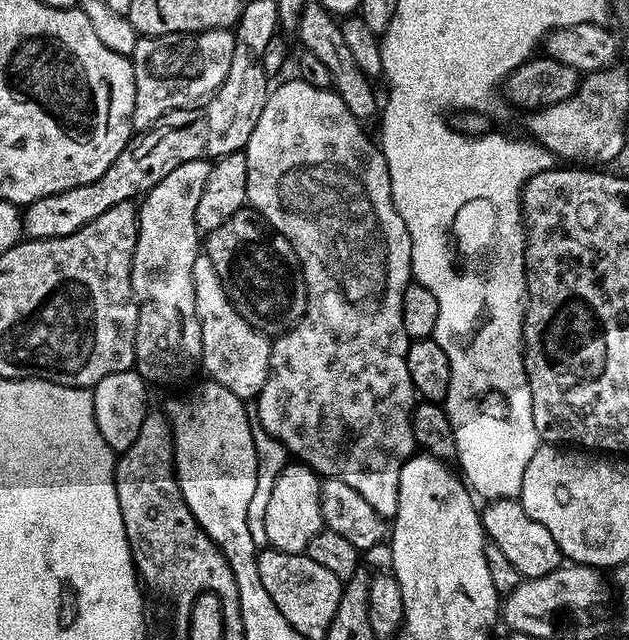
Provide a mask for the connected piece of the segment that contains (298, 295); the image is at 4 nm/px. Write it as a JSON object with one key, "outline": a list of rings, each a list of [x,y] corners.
{"outline":[[[239,210],[205,238],[205,252],[221,276],[221,284],[237,312],[268,336],[287,333],[303,319],[307,285],[295,249],[261,217],[258,210]]]}

